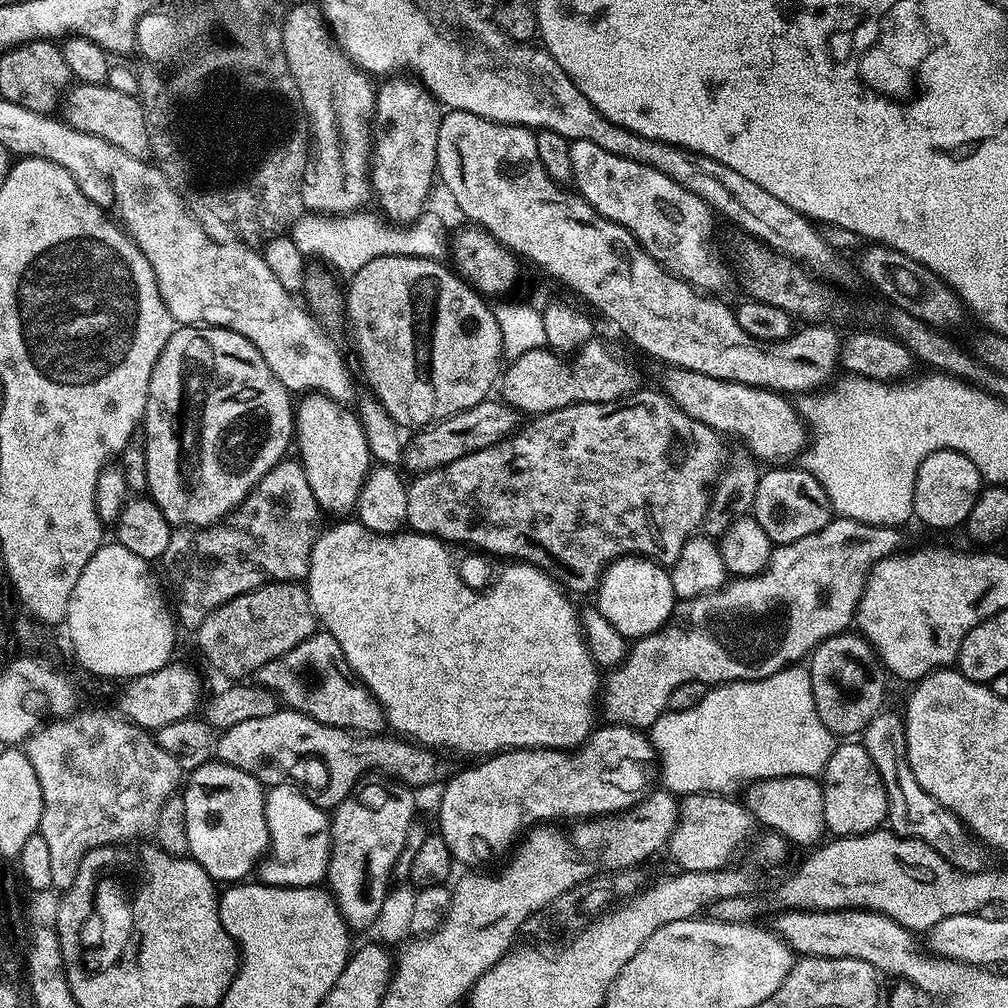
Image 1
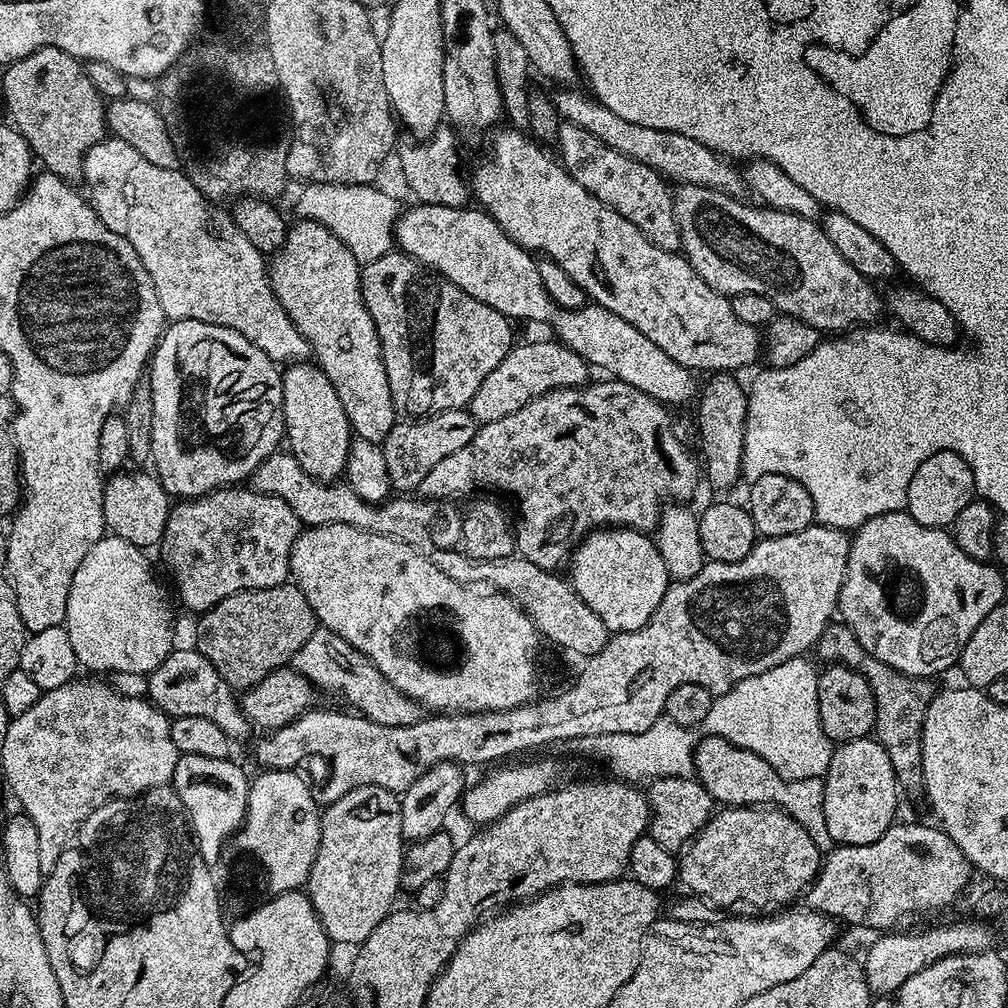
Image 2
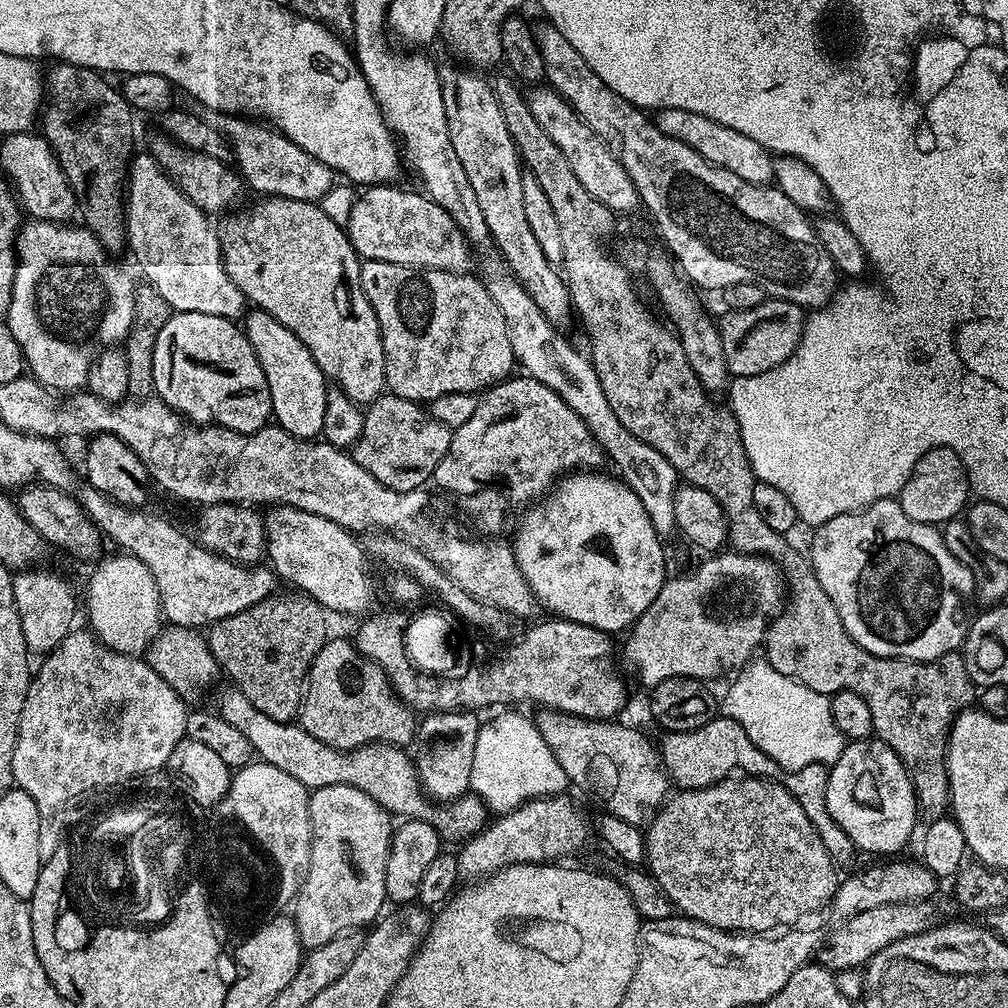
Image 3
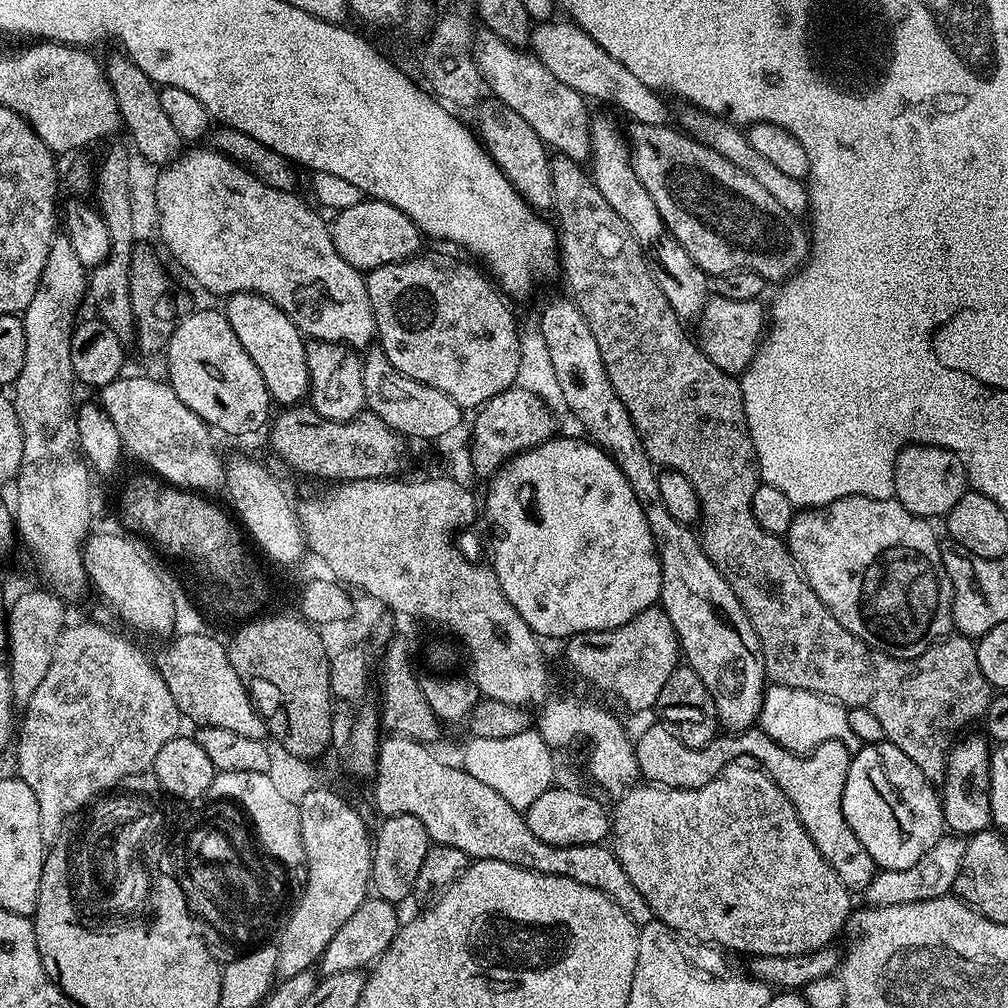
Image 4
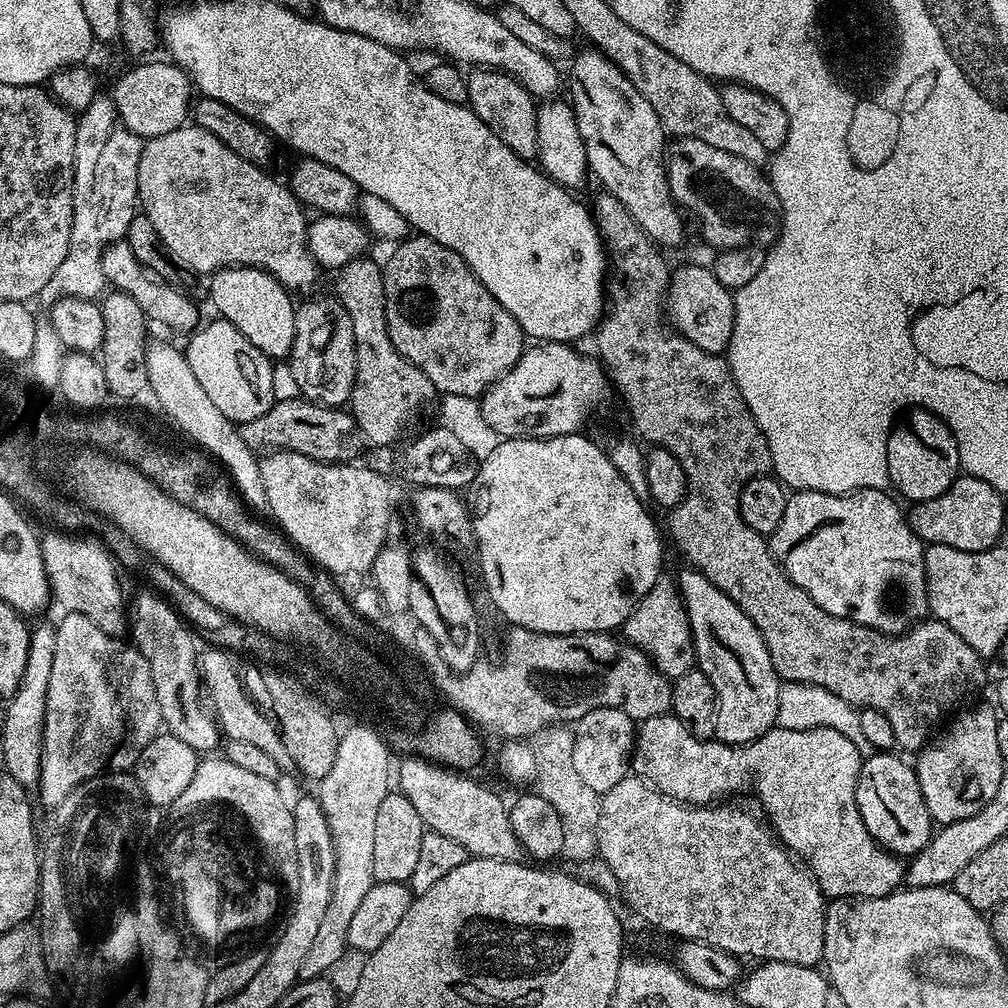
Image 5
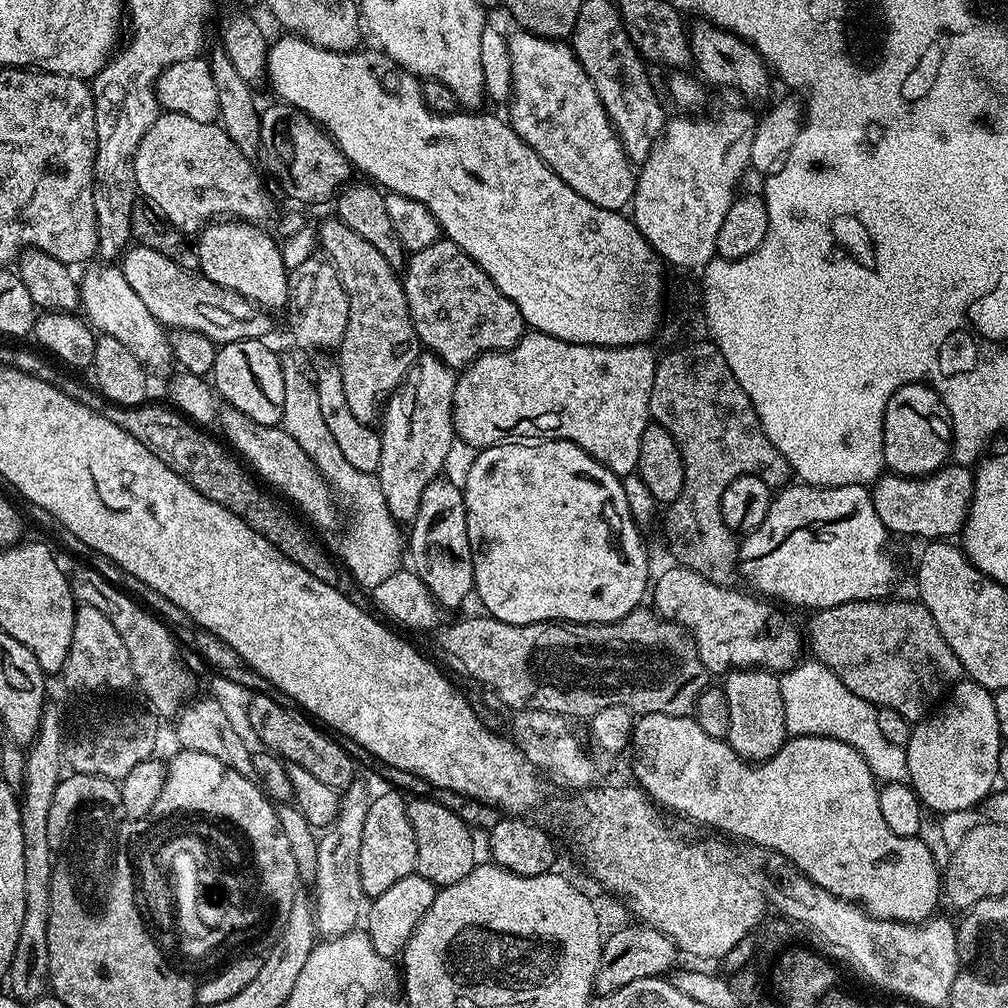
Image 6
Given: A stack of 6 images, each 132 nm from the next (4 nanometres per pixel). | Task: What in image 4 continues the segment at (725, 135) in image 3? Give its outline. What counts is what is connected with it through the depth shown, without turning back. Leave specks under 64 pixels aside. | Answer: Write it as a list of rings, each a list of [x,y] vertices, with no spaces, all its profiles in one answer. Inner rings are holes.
[[[540,22],[532,29],[531,55],[536,57],[558,82],[566,82],[570,90],[579,92],[585,98],[593,96],[620,112],[625,112],[629,121],[637,124],[658,126],[669,121],[668,108],[661,93],[654,91],[646,82],[641,82],[635,74],[630,74],[618,58],[610,58],[590,34],[583,32],[576,24],[563,22]]]

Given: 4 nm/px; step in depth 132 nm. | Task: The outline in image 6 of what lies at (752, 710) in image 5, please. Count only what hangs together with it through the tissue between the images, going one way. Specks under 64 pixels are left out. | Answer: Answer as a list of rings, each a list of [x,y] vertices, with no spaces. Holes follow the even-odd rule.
[[[737,668],[723,677],[726,706],[730,706],[730,730],[726,737],[730,747],[749,762],[770,760],[790,733],[782,706],[780,676],[763,668]]]

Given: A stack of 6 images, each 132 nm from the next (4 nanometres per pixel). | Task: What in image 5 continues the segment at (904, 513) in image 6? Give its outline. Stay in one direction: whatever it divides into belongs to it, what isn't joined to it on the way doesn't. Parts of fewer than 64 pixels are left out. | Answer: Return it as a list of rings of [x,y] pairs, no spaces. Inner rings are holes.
[[[967,474],[957,476],[956,481],[938,498],[922,500],[911,505],[907,513],[908,525],[912,527],[912,533],[923,540],[925,545],[941,544],[950,546],[954,550],[966,550],[967,552],[985,552],[997,547],[1001,543],[1000,535],[1004,532],[1004,500],[1005,497],[990,482],[982,482],[982,478],[974,478]]]

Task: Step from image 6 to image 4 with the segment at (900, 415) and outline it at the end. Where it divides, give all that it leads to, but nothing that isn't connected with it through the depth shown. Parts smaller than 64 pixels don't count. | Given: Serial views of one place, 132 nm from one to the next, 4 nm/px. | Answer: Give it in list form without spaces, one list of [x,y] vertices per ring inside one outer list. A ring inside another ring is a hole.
[[[909,444],[898,454],[892,490],[895,499],[906,510],[910,510],[910,514],[925,518],[947,517],[948,511],[964,497],[969,488],[968,471],[957,452],[929,444]]]

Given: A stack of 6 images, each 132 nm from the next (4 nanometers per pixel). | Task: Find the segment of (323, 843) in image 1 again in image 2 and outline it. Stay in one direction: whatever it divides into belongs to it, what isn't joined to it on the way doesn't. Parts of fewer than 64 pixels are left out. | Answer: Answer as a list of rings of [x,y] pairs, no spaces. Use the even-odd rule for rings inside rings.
[[[273,768],[253,775],[248,785],[248,805],[244,815],[245,823],[254,822],[254,834],[248,838],[247,827],[241,826],[226,845],[228,872],[236,883],[236,888],[251,902],[263,902],[281,892],[295,892],[308,883],[308,875],[314,866],[314,858],[320,845],[321,805],[312,797],[312,788],[296,770]]]

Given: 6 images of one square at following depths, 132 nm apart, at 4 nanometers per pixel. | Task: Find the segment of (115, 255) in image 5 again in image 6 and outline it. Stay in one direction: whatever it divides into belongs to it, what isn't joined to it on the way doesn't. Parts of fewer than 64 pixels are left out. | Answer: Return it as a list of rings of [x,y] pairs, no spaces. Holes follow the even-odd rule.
[[[136,244],[123,253],[123,260],[126,282],[130,282],[134,294],[142,298],[146,310],[150,310],[165,329],[197,332],[221,345],[239,340],[264,340],[272,328],[268,317],[271,315],[265,309],[234,290],[210,282],[210,278],[200,275],[199,271],[179,268],[166,254],[158,254],[158,250]]]

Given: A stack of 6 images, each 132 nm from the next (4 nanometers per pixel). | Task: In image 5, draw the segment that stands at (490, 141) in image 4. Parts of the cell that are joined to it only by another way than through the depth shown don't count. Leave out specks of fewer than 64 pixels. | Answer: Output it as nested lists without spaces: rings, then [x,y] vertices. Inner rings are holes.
[[[481,67],[471,72],[466,78],[469,108],[516,154],[527,160],[533,159],[538,154],[538,104],[535,97],[531,96],[516,79],[504,72]]]

